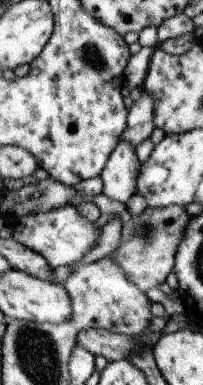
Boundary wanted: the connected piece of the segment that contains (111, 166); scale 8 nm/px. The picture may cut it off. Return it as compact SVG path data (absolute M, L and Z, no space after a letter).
M118 141L108 155L104 169L97 176L103 184L101 195L110 201L126 204L135 194L139 168L135 148L128 141Z

